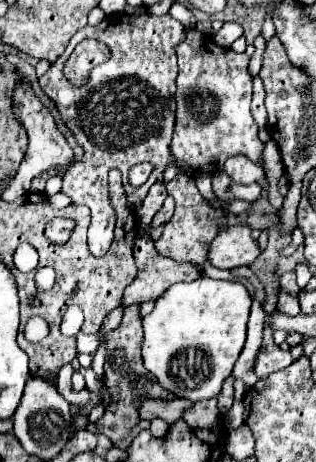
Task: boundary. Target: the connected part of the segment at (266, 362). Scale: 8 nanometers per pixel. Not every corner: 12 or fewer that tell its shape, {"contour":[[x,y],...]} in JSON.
{"contour":[[265,316],[263,348],[257,356],[255,374],[265,378],[287,368],[291,352],[273,342],[273,328]]}

